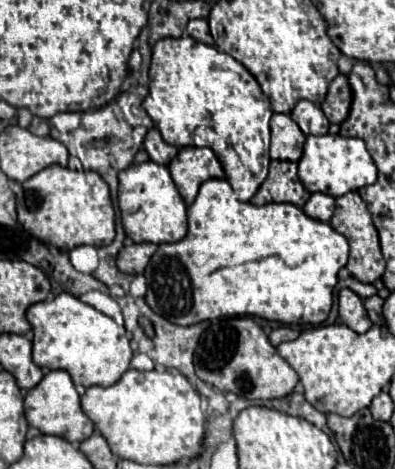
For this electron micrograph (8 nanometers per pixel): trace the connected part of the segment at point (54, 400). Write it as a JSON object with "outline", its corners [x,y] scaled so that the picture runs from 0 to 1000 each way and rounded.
{"outline":[[[122,791],[111,808],[71,834],[61,851],[61,881],[81,910],[116,928],[147,928],[177,945],[203,945],[238,923],[238,902],[213,885],[203,868],[203,842],[192,838],[187,817],[167,791]]]}

